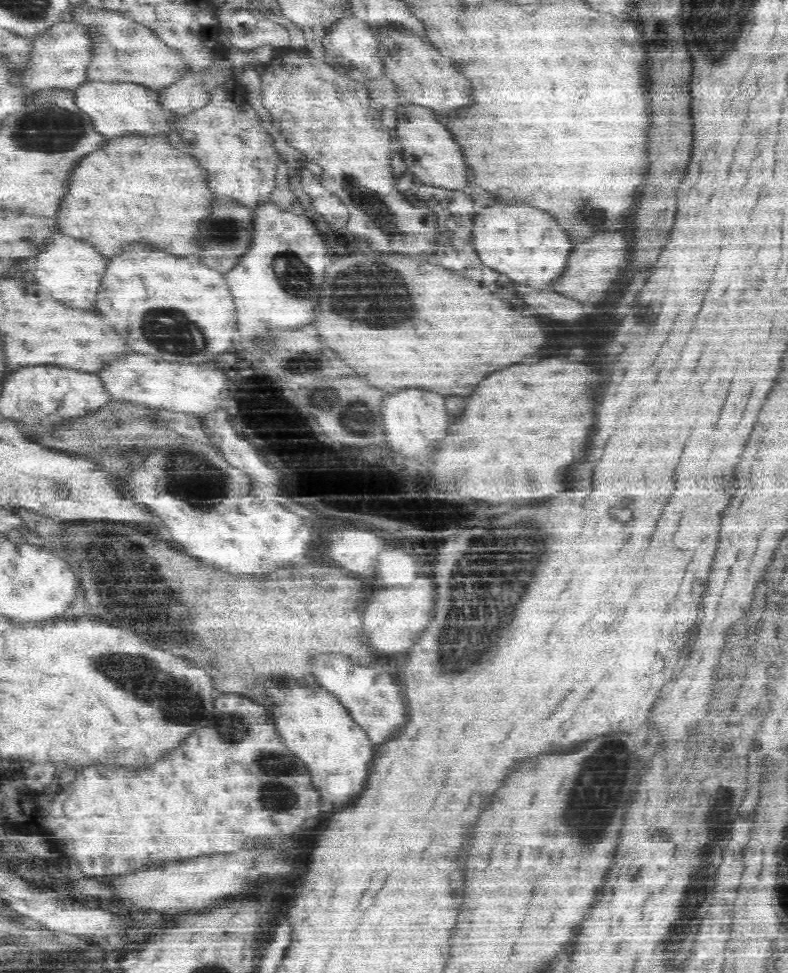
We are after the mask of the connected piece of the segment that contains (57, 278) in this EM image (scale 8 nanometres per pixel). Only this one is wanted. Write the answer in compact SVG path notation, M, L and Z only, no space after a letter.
M56 236L38 254L38 266L36 266L34 276L40 286L48 288L54 300L64 302L66 306L90 310L96 302L96 294L98 294L98 288L100 288L100 282L108 264L110 264L110 258L102 256L96 250L96 246L92 246L90 242L76 240L72 236Z

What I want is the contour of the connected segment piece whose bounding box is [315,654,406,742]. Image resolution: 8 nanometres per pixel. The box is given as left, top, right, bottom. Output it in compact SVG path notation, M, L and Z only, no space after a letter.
M328 654L328 658L320 658L320 662L316 662L315 675L326 690L334 692L344 702L344 706L348 706L352 718L356 718L356 722L368 730L374 742L384 742L386 738L394 736L406 722L404 698L388 674L382 674L376 668L356 666L348 656Z

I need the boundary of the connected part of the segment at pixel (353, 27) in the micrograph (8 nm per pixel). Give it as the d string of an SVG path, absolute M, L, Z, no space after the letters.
M352 16L331 26L323 46L328 57L339 60L343 66L356 67L368 79L377 79L386 72L378 42L370 25Z

